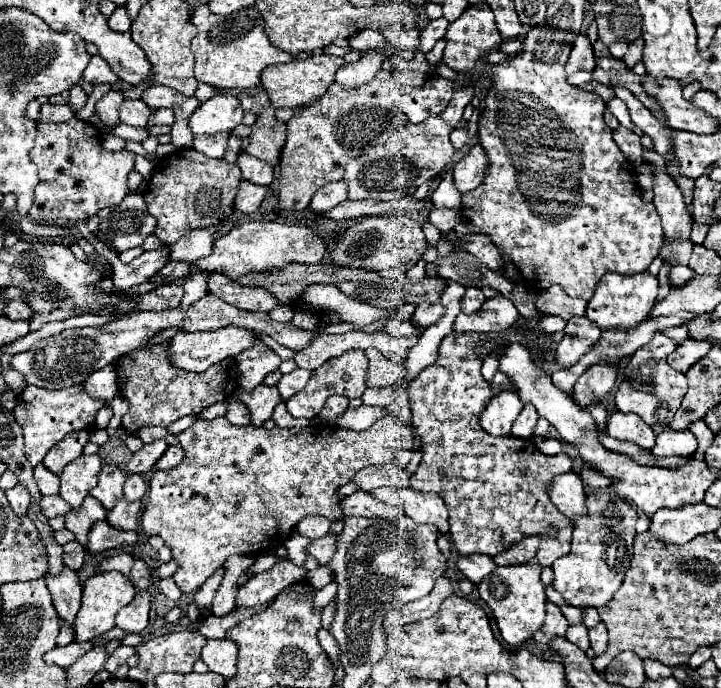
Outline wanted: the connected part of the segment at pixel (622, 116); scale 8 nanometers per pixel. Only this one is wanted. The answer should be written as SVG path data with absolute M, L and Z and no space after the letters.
M611 98L611 100L607 100L605 106L607 106L607 110L609 110L617 120L619 120L621 126L625 126L625 128L633 128L633 126L635 126L635 124L631 122L631 118L629 118L627 106L625 106L619 98Z

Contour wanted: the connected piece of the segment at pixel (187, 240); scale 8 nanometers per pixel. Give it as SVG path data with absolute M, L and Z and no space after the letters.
M219 226L189 232L187 236L183 236L179 242L175 242L171 246L171 260L185 260L185 262L193 264L199 258L209 256L213 250L217 230L219 230Z

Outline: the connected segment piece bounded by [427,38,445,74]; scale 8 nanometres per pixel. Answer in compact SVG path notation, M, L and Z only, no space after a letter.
M445 38L437 40L437 44L433 46L433 50L427 54L427 62L429 62L429 72L431 74L437 74L437 62L441 62L443 50L445 50Z

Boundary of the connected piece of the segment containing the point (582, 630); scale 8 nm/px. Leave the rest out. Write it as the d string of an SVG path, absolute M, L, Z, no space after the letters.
M579 624L579 626L573 626L573 628L569 628L569 630L565 632L565 638L567 638L569 642L573 642L575 646L583 648L583 652L591 648L591 646L589 646L589 638L587 638L587 628L585 628L583 624Z

